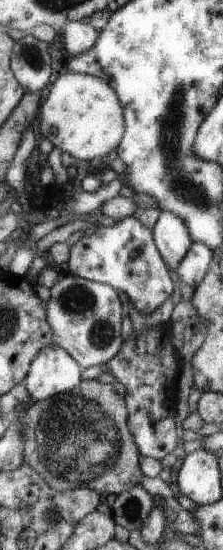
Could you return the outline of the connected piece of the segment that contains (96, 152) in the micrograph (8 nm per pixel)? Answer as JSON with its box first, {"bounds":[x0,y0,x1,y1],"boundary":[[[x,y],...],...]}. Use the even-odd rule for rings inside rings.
{"bounds":[34,72,123,162],"boundary":[[[66,72],[59,75],[48,88],[47,98],[39,104],[37,108],[37,121],[34,131],[38,139],[47,139],[53,149],[66,152],[69,156],[77,160],[94,162],[100,157],[105,157],[120,145],[121,134],[123,133],[123,118],[121,116],[123,104],[120,103],[119,96],[110,84],[103,79],[95,78],[87,74]]]}

